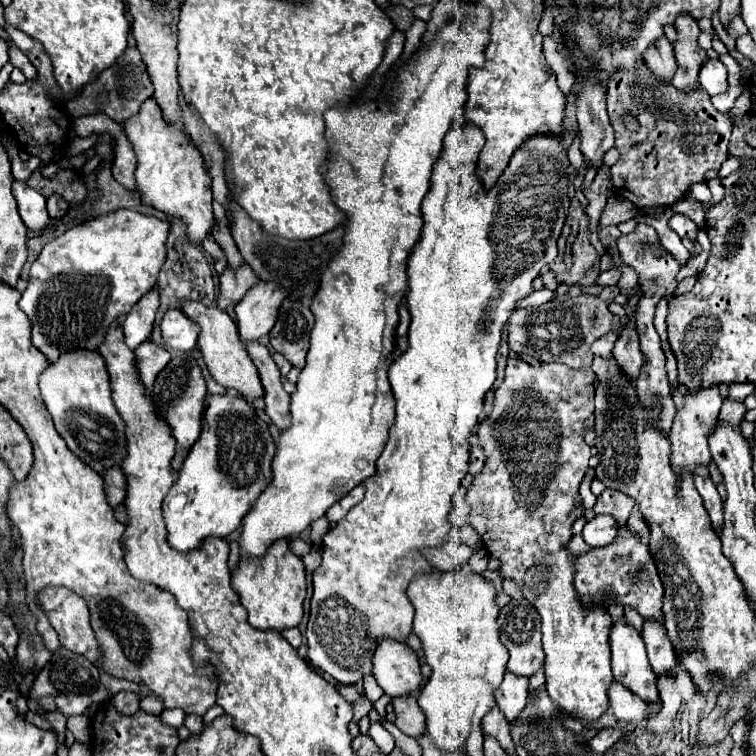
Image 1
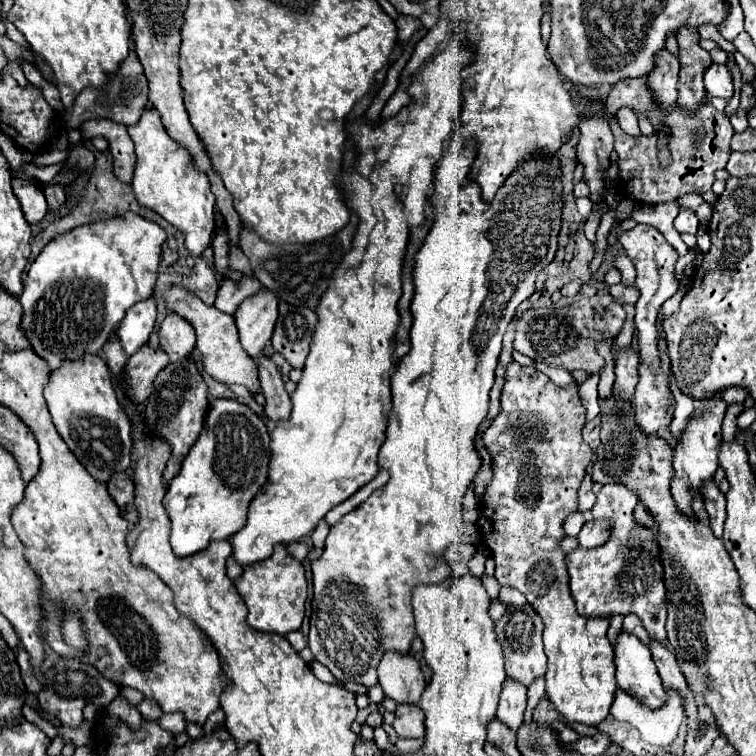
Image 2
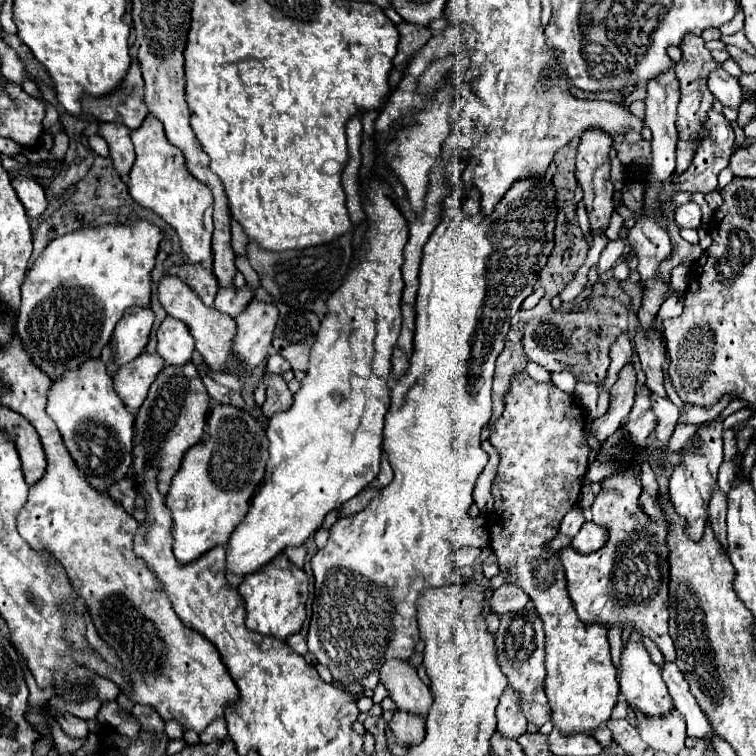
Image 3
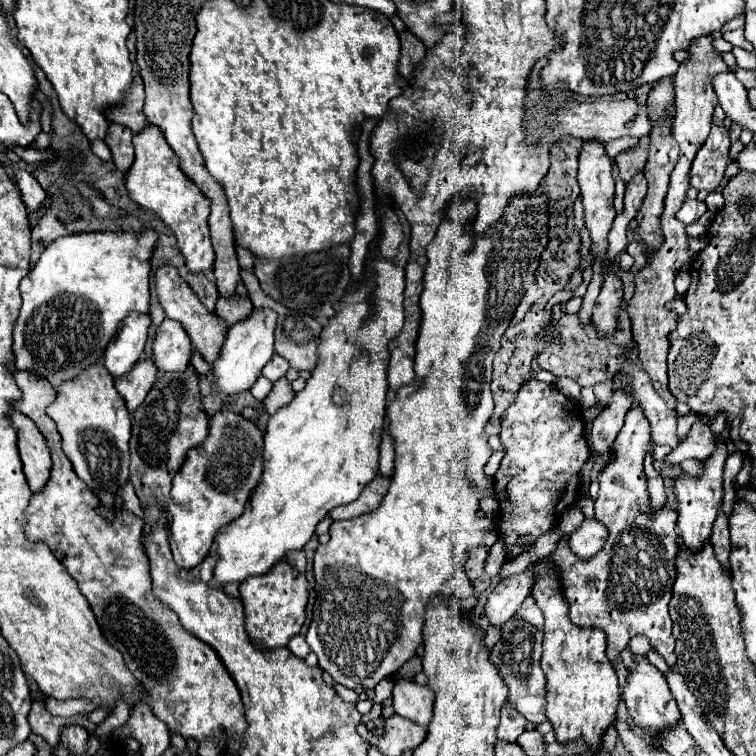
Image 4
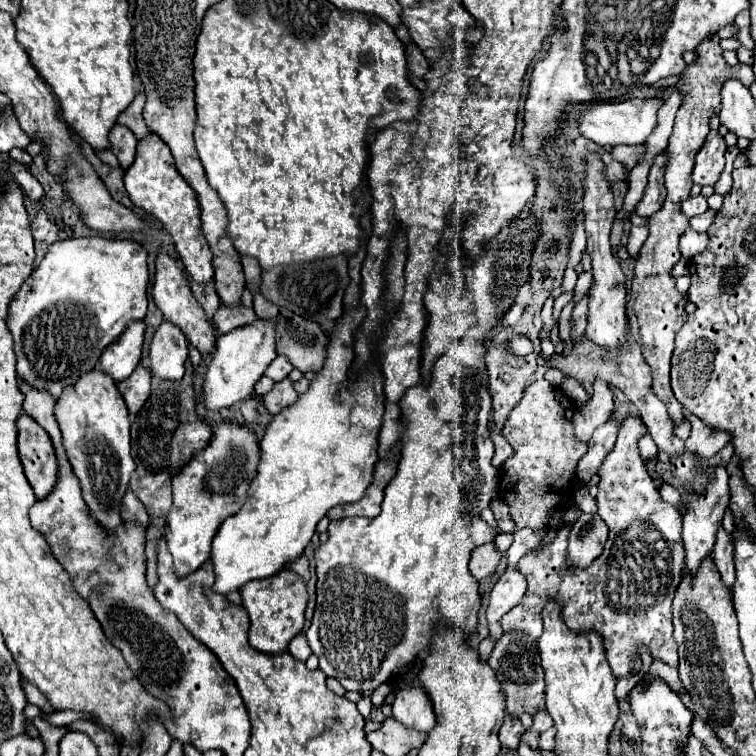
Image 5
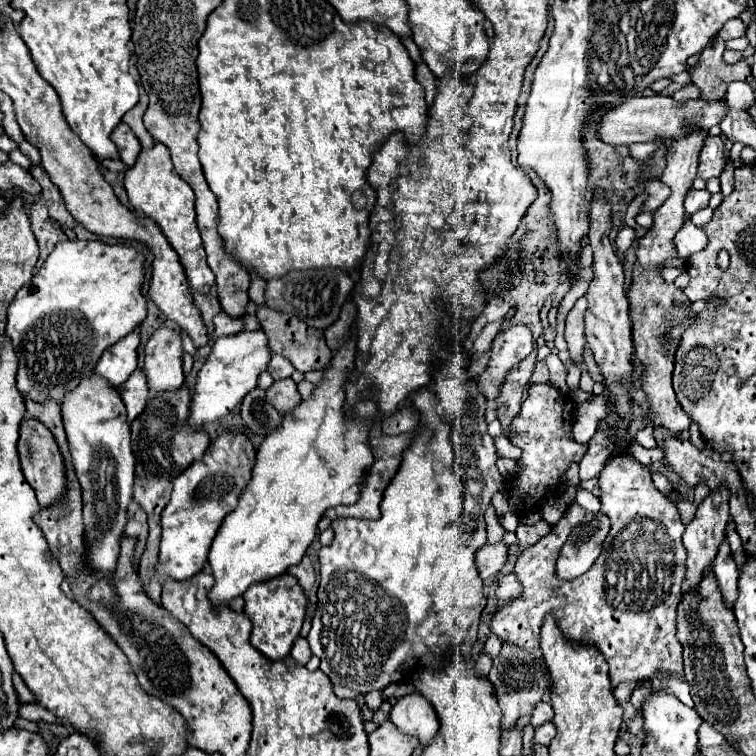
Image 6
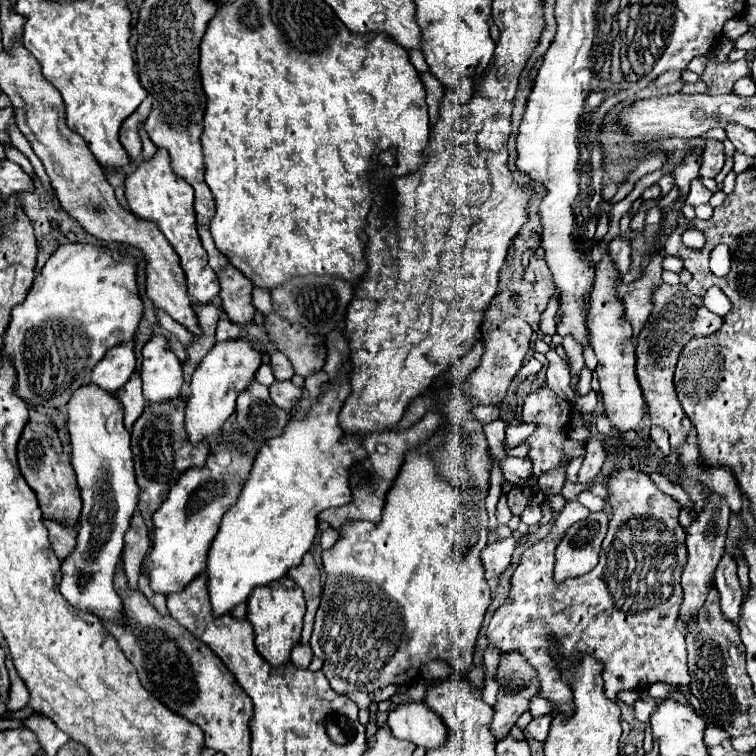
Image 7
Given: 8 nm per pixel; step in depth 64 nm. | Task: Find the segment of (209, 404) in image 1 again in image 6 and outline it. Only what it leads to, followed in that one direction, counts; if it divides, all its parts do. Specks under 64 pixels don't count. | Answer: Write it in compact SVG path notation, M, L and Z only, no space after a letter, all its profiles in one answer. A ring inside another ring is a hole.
M222 432L206 450L204 460L196 460L174 480L172 500L162 512L162 542L160 542L160 560L156 566L158 580L166 578L186 580L204 568L208 560L210 544L224 520L230 514L246 484L252 478L252 468L256 462L256 450L246 434L240 432ZM226 440L226 444L224 444ZM226 446L226 454L224 454ZM226 460L228 464L226 464Z

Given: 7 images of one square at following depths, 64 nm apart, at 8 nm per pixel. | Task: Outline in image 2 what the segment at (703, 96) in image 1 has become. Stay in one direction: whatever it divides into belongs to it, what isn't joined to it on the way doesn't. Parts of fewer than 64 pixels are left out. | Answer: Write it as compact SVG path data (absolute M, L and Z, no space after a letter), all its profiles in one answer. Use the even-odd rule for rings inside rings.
M646 78L620 80L618 84L610 86L606 108L610 108L610 112L616 114L624 106L644 114L652 126L654 126L654 120L658 120L658 112L656 112L658 108L650 104L650 88L646 88ZM702 104L694 116L686 112L686 108L670 108L666 116L666 124L670 124L670 132L674 132L674 140L670 140L670 164L662 168L658 160L658 136L628 136L614 120L614 150L618 152L618 178L628 198L640 204L660 204L672 202L688 192L706 192L712 188L714 172L722 170L730 156L730 138L734 128L724 112L718 112L712 104Z

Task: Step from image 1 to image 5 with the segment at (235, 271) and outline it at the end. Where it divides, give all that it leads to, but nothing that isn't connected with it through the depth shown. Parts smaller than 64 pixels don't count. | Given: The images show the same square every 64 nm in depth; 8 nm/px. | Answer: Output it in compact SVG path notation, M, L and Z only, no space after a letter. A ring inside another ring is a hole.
M220 304L218 312L214 314L214 324L218 328L220 334L226 334L238 326L246 326L246 324L252 324L252 320L256 320L254 316L254 308L248 308L244 304L238 304L238 306L224 306Z

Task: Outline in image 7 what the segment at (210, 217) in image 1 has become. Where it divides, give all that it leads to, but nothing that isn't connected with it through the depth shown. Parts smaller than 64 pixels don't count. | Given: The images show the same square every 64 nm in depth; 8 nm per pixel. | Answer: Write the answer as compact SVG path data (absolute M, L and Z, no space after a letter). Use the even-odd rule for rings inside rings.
M158 148L150 160L144 160L136 166L132 174L126 178L126 200L130 210L144 220L156 222L168 242L174 246L176 254L180 256L182 270L188 280L188 294L194 302L210 302L218 292L220 284L214 270L208 266L206 250L202 248L200 236L196 232L196 216L194 216L194 188L184 182L180 176L172 172L170 156L164 148Z

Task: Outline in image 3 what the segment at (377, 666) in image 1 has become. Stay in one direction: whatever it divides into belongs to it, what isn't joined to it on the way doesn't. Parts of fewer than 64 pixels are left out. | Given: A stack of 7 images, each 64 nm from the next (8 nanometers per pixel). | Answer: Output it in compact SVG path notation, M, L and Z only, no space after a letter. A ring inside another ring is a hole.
M386 660L386 664L380 668L380 682L386 686L398 710L420 716L428 714L432 704L430 688L418 678L416 668L408 664L408 660Z

